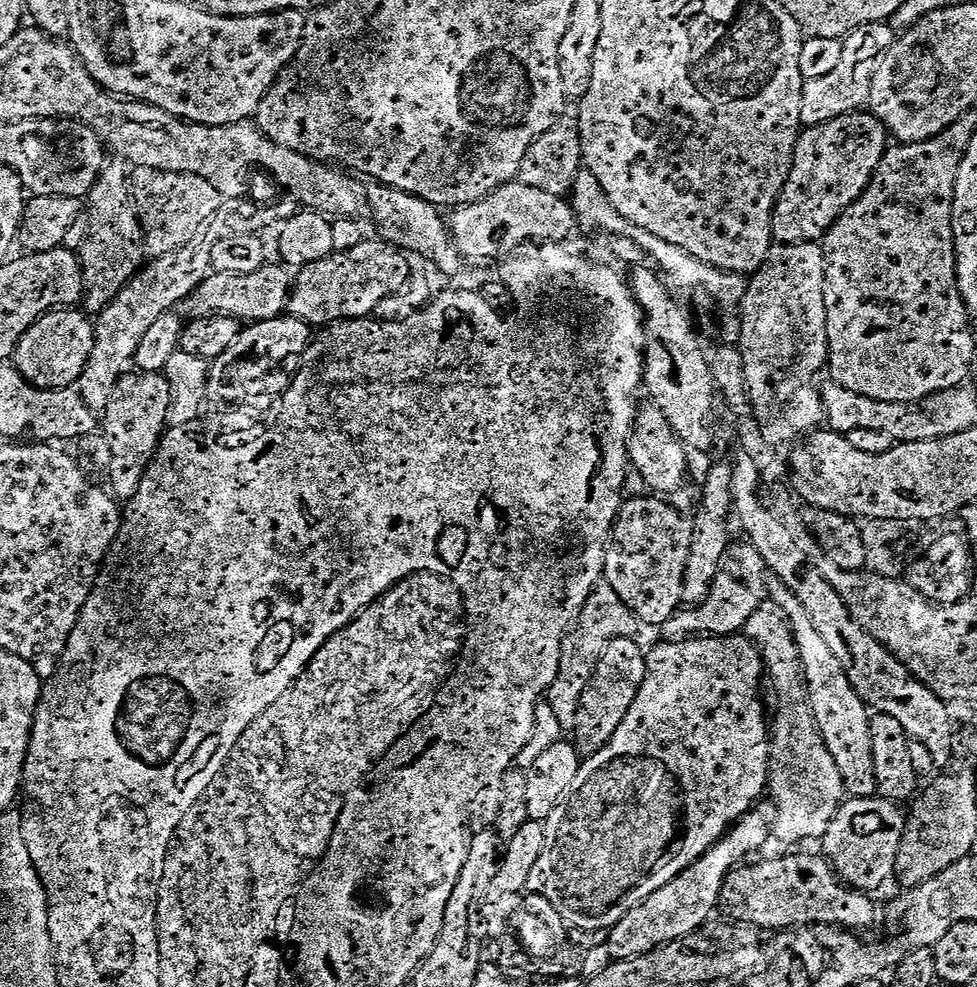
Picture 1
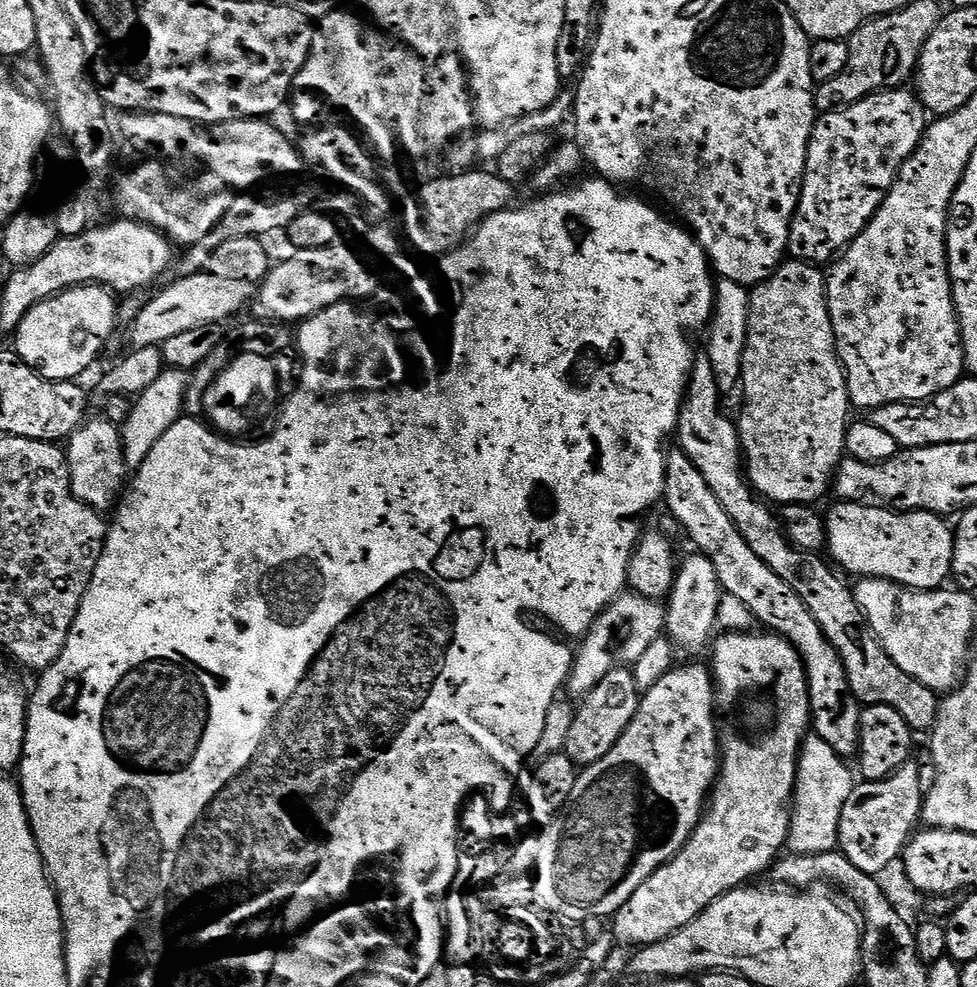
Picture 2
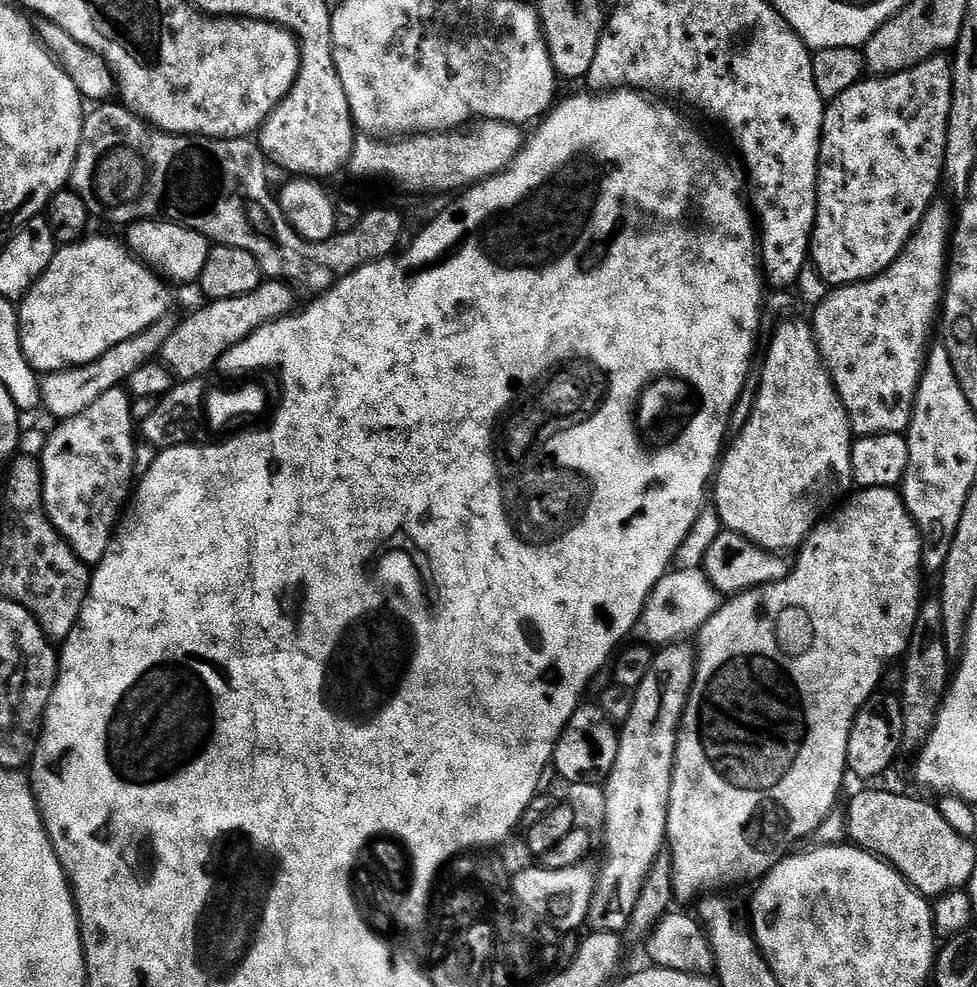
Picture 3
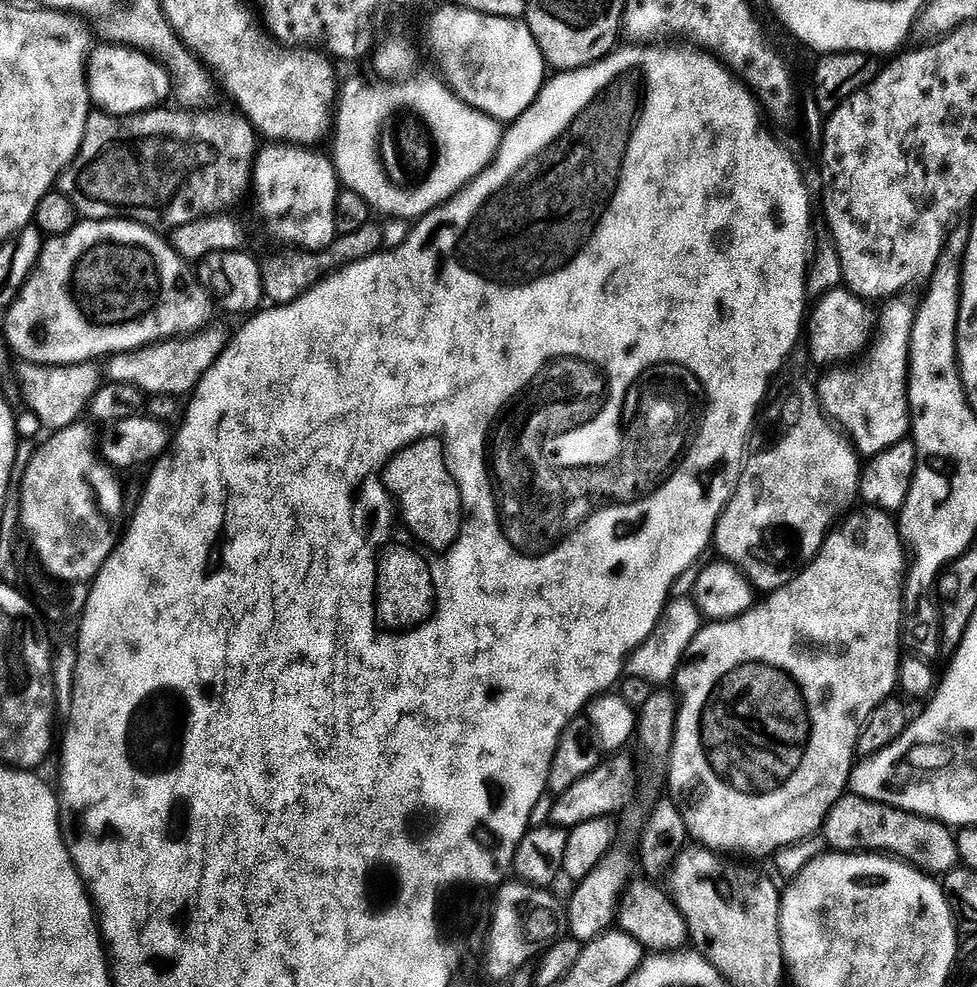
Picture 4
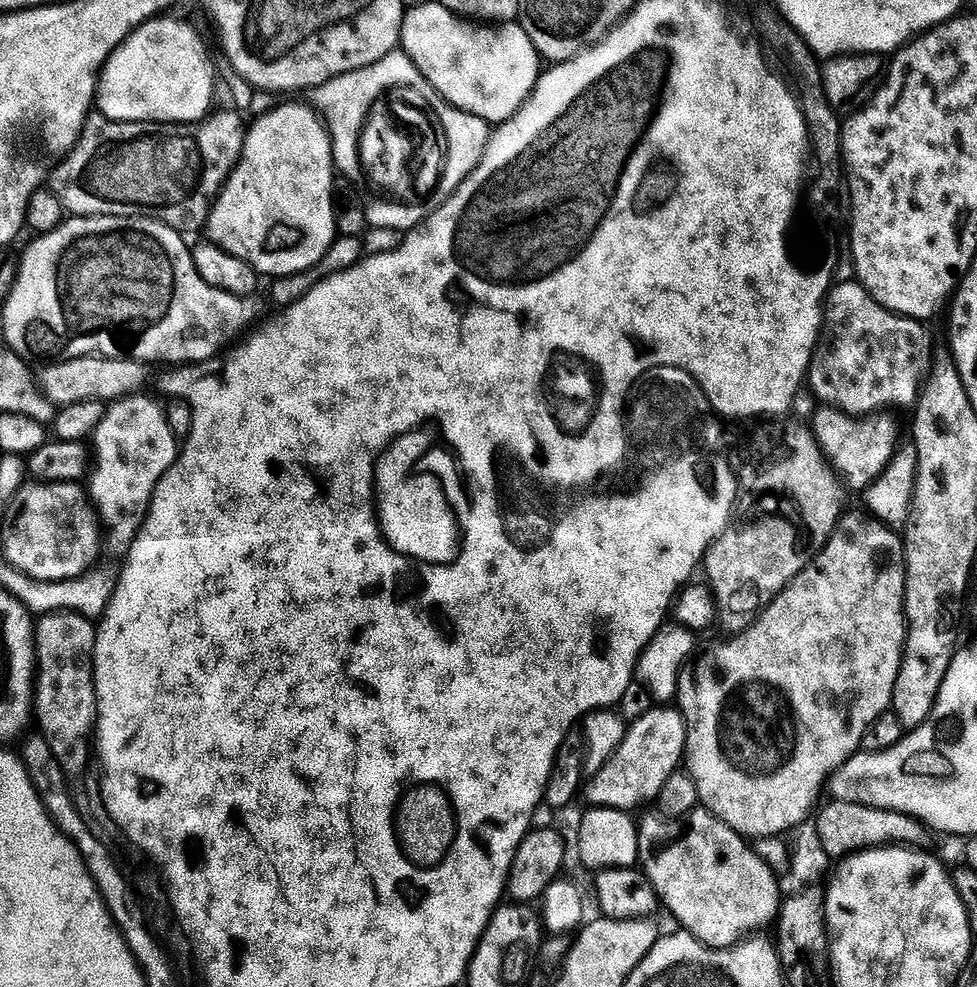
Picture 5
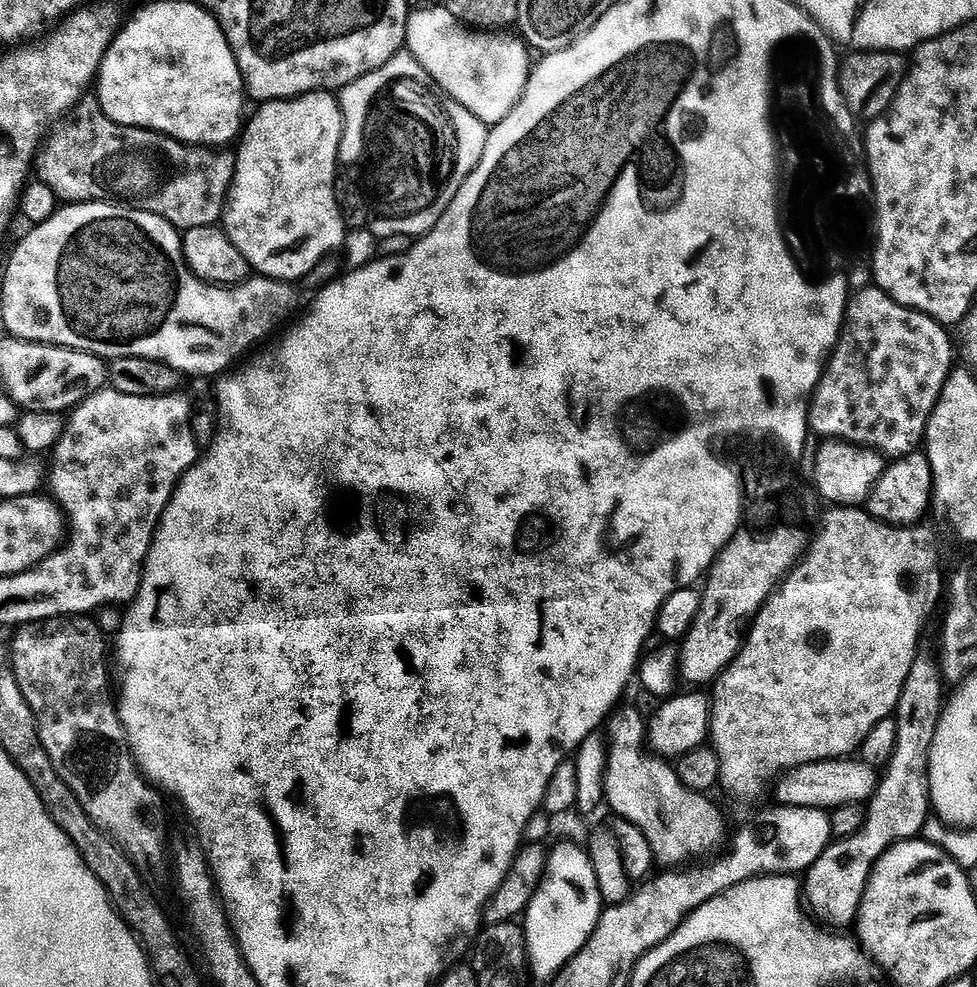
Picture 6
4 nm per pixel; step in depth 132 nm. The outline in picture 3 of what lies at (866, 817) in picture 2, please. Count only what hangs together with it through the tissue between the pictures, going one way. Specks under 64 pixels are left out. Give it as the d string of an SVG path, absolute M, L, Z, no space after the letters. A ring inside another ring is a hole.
M925 599L920 606L920 616L916 619L916 628L910 634L908 650L903 657L904 685L898 689L902 718L904 719L905 741L923 742L927 740L936 713L950 687L950 657L943 634L943 614L939 599Z

